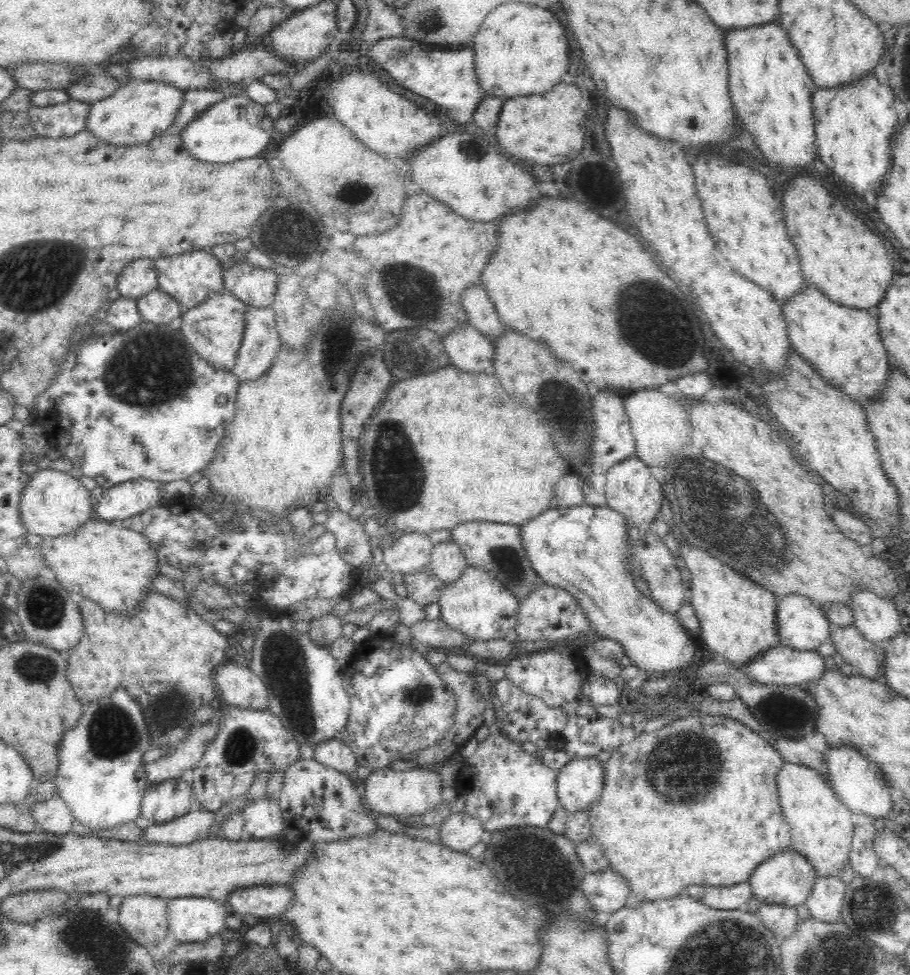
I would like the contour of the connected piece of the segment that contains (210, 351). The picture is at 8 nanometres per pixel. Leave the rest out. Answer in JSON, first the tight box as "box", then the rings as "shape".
{"box":[180,293,249,371],"shape":[[[210,293],[204,301],[188,309],[188,312],[184,312],[184,316],[180,316],[180,320],[184,320],[184,324],[194,328],[194,332],[198,330],[198,334],[190,334],[190,336],[188,336],[188,332],[182,332],[182,334],[197,354],[210,363],[210,366],[230,371],[235,365],[242,342],[246,324],[245,312],[249,307],[232,293]]]}

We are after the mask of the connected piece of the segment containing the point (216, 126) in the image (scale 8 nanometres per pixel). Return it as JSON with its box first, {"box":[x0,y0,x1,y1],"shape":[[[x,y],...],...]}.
{"box":[180,94,274,164],"shape":[[[244,94],[227,95],[222,102],[216,102],[187,124],[180,136],[192,158],[213,164],[227,164],[270,152],[274,146],[273,124],[274,120],[267,114],[264,104],[252,102]]]}

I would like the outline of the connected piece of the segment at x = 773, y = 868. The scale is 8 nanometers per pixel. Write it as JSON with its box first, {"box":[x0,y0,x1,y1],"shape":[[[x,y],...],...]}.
{"box":[748,849,817,907],"shape":[[[788,849],[782,854],[776,854],[776,856],[768,858],[766,862],[762,862],[762,866],[758,866],[758,870],[750,876],[748,882],[754,890],[754,904],[762,902],[796,907],[798,904],[805,903],[806,898],[809,898],[817,877],[810,859],[792,849]]]}

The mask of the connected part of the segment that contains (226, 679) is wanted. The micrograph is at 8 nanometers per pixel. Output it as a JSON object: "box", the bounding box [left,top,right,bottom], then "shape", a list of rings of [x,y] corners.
{"box":[214,661,268,708],"shape":[[[230,661],[214,670],[214,684],[221,702],[240,708],[266,708],[268,696],[264,683],[248,666]]]}

